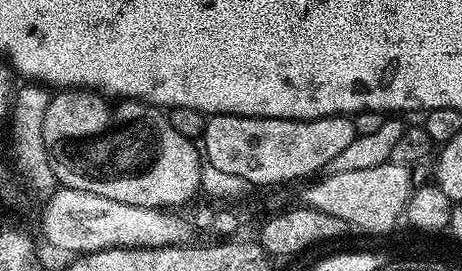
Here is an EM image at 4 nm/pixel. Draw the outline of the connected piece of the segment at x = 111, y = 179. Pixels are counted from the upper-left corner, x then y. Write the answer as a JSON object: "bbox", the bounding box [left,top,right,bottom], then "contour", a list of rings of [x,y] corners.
{"bbox":[44,102,202,209],"contour":[[[140,102],[139,105],[126,105],[124,111],[118,111],[118,119],[122,119],[128,127],[130,127],[130,133],[108,133],[108,137],[102,137],[100,133],[100,139],[98,143],[102,145],[112,145],[112,161],[108,167],[104,167],[102,163],[98,163],[98,159],[84,159],[84,163],[78,163],[78,161],[72,161],[70,157],[76,155],[78,147],[76,145],[46,145],[44,149],[50,149],[50,157],[48,158],[48,164],[52,170],[51,178],[57,179],[55,182],[61,187],[69,187],[70,189],[86,189],[86,193],[98,193],[98,197],[110,197],[110,201],[122,201],[122,205],[138,205],[139,207],[158,207],[161,209],[176,209],[179,208],[179,203],[184,203],[192,194],[201,190],[199,171],[200,162],[202,160],[201,152],[198,150],[197,144],[191,139],[182,137],[182,133],[177,133],[174,129],[174,125],[170,125],[167,114],[161,108],[151,104]]]}

